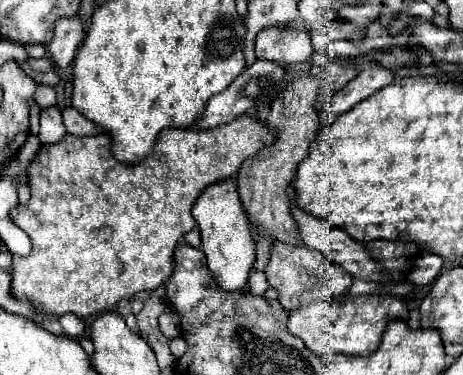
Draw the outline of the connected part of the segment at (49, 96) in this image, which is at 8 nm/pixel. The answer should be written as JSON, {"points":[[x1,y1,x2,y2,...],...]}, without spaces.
{"points":[[40,84,36,94,34,94,34,100,40,106,40,110,46,110,50,106,56,106,56,92,54,92,54,88]]}

